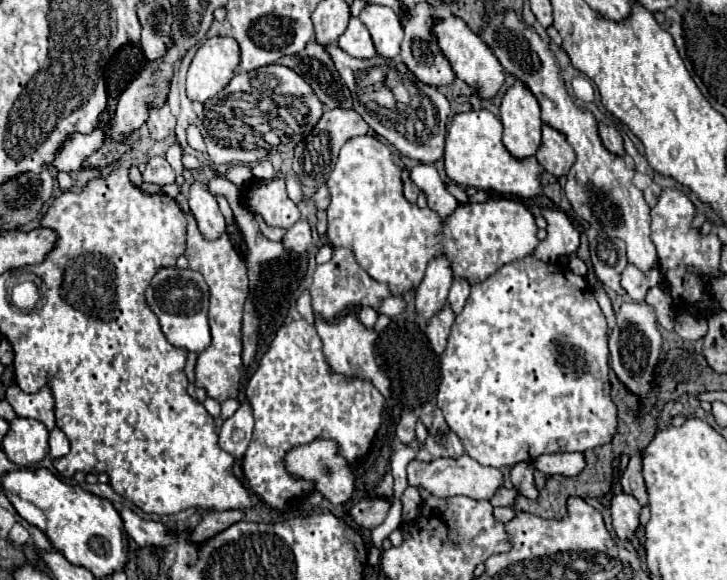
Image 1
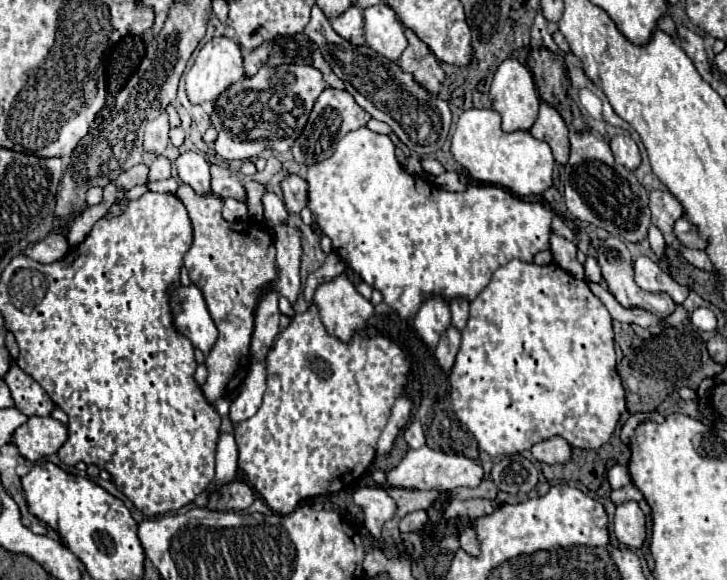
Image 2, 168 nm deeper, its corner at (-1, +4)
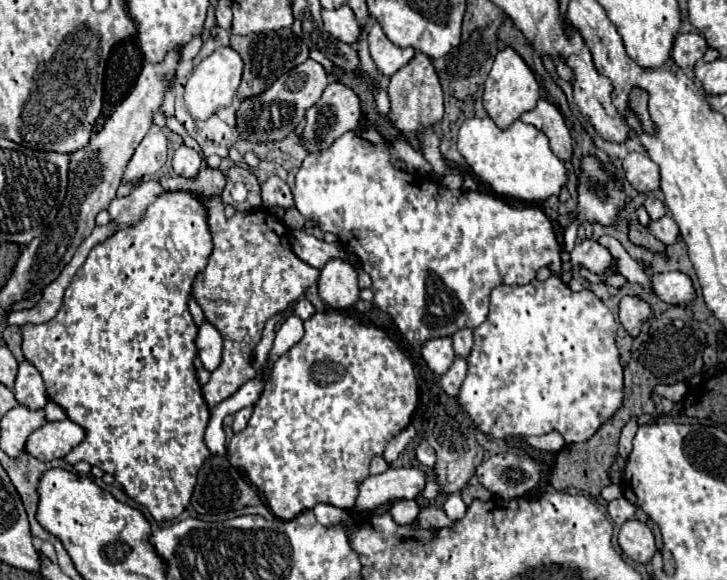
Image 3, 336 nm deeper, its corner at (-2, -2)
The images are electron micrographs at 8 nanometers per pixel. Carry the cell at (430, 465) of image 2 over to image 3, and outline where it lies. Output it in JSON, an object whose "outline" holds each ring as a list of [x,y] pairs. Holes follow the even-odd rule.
{"outline":[[[387,468],[381,474],[369,474],[359,484],[355,500],[357,512],[371,512],[379,506],[387,506],[395,500],[417,498],[425,488],[425,474],[417,468]]]}

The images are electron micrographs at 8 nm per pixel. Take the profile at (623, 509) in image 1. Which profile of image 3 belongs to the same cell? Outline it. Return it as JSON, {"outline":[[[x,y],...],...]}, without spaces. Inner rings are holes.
{"outline":[[[635,518],[621,526],[619,546],[633,562],[641,562],[641,564],[649,564],[657,550],[653,532]]]}

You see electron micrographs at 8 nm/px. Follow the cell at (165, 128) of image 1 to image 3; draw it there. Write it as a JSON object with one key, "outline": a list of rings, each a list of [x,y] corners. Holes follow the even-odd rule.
{"outline":[[[153,124],[147,132],[147,136],[141,140],[137,146],[135,154],[131,156],[125,172],[123,172],[123,182],[135,184],[141,178],[149,178],[155,174],[167,160],[167,138],[163,130]]]}

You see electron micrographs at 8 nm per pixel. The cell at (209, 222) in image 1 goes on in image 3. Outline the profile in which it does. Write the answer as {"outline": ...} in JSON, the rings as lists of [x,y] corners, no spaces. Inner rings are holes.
{"outline":[[[181,144],[175,152],[173,152],[173,170],[175,174],[183,176],[183,178],[195,178],[201,166],[201,156],[197,154],[197,150],[187,148],[185,144]]]}

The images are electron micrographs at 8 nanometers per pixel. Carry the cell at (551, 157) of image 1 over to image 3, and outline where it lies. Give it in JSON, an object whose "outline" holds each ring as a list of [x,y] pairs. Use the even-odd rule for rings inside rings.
{"outline":[[[541,98],[537,102],[537,106],[531,112],[525,112],[519,120],[533,124],[541,132],[545,132],[549,142],[551,142],[551,150],[557,158],[561,158],[563,162],[567,162],[571,158],[573,140],[571,140],[569,128],[565,126],[565,120],[563,120],[563,116],[555,104]]]}

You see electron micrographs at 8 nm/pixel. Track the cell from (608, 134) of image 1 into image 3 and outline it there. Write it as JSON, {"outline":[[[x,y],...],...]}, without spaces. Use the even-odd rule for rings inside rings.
{"outline":[[[631,152],[623,160],[623,172],[637,192],[649,194],[659,190],[659,166],[647,154]]]}

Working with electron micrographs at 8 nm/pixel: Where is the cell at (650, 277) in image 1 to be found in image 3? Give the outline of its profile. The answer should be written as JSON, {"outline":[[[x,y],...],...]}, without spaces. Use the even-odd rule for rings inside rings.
{"outline":[[[665,272],[665,274],[653,274],[653,286],[655,294],[671,304],[671,306],[681,306],[681,304],[691,304],[695,302],[695,288],[693,282],[687,274],[683,272]]]}

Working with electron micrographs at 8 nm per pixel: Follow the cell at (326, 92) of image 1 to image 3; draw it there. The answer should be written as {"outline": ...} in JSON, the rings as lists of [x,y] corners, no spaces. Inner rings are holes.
{"outline":[[[281,28],[275,32],[263,32],[255,36],[231,36],[231,48],[239,52],[243,58],[243,80],[239,86],[239,98],[251,98],[263,94],[275,80],[277,76],[289,72],[291,68],[299,66],[309,58],[309,48],[303,44],[301,38],[297,38],[289,28]]]}

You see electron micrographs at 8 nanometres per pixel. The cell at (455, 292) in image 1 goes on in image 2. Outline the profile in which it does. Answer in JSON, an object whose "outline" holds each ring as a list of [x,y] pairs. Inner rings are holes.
{"outline":[[[454,298],[450,300],[450,310],[452,310],[452,324],[462,330],[468,320],[468,302],[464,298]]]}

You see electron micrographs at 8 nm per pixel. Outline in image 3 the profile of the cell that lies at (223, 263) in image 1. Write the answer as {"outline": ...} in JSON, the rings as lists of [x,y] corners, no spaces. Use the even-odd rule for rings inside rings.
{"outline":[[[219,196],[205,198],[205,204],[209,208],[209,228],[213,232],[215,248],[207,268],[193,284],[193,298],[203,308],[205,320],[213,324],[225,340],[223,362],[211,372],[209,382],[203,386],[205,402],[209,408],[215,408],[255,376],[251,354],[261,340],[265,322],[293,306],[305,290],[317,282],[319,270],[295,256],[289,228],[271,216],[269,210],[235,212],[235,216],[227,220]]]}

